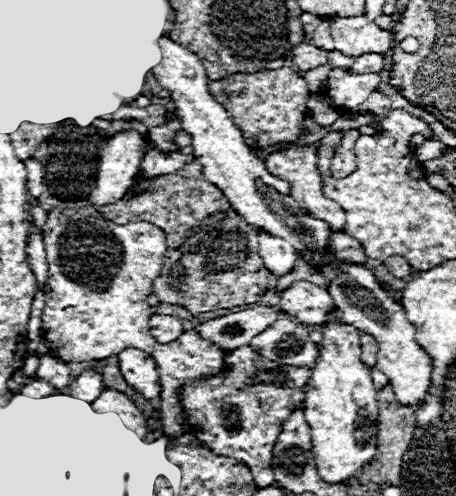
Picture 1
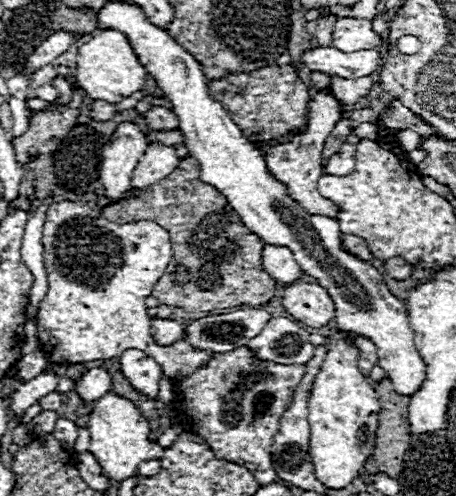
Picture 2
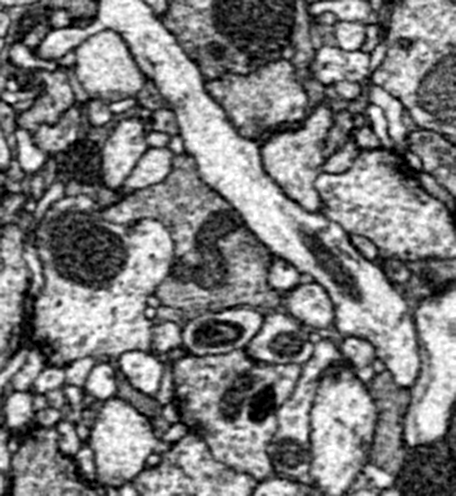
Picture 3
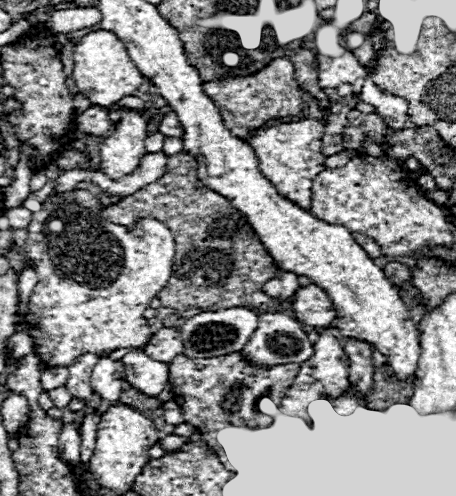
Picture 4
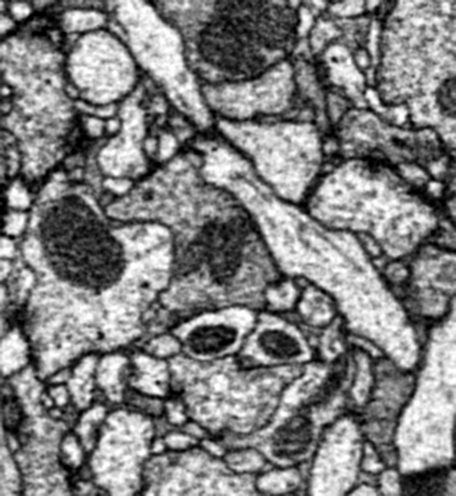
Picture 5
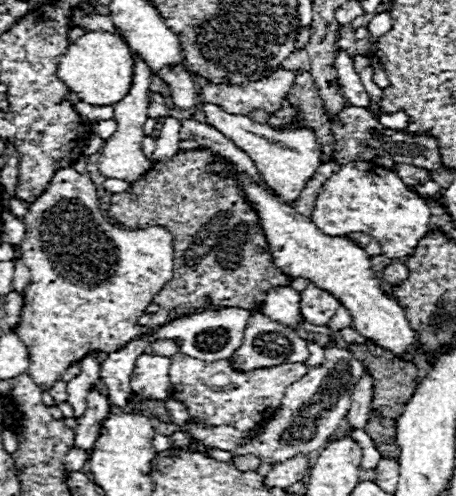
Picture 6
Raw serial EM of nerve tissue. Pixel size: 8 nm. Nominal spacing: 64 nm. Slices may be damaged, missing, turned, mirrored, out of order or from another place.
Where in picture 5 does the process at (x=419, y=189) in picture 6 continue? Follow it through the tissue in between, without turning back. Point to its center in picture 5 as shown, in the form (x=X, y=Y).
(x=435, y=189)

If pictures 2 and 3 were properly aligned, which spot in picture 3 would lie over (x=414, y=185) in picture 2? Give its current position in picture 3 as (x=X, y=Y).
(x=414, y=185)

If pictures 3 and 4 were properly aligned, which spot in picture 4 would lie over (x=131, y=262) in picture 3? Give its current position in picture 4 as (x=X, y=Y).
(x=131, y=262)

